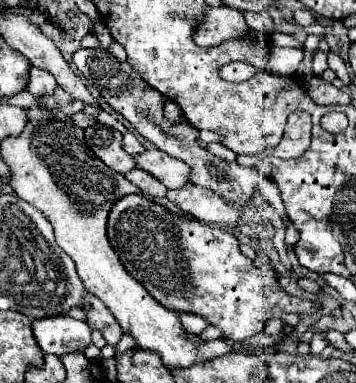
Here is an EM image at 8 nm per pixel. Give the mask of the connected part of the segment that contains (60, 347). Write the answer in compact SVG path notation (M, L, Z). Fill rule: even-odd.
M71 316L33 320L33 334L45 354L65 356L71 352L85 352L91 344L91 328L83 320Z

